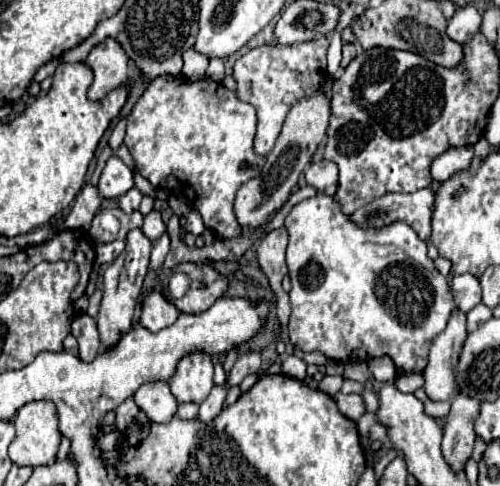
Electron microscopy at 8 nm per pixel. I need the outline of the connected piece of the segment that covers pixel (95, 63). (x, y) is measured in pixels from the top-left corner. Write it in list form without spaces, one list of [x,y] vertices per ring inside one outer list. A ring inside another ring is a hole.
[[[106,38],[94,46],[86,58],[86,64],[94,72],[94,82],[88,88],[90,100],[104,98],[110,90],[128,80],[128,56],[114,38]]]

